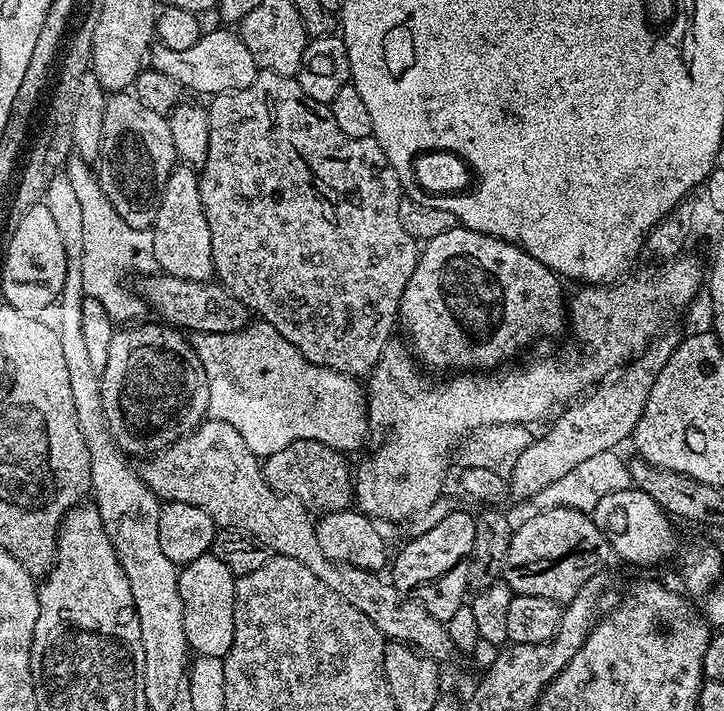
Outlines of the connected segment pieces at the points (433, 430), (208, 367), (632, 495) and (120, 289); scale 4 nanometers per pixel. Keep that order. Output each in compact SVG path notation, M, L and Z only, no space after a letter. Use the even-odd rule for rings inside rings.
M681 254L676 257L675 260L669 260L661 263L660 268L655 272L654 269L648 268L645 272L640 272L637 276L629 275L627 278L621 279L619 283L613 282L611 284L602 284L599 286L580 286L577 287L577 292L570 296L570 307L567 309L566 316L570 321L570 332L572 328L572 336L578 343L584 344L576 352L576 357L573 360L555 360L554 357L548 356L545 360L536 360L528 369L518 368L512 370L502 376L496 376L500 374L456 374L448 380L445 384L440 384L437 388L428 388L428 384L422 377L416 373L418 364L415 359L410 355L409 349L405 347L403 343L396 344L397 342L389 342L388 345L382 350L380 355L380 363L372 369L370 375L366 380L366 408L370 413L371 419L376 420L382 427L388 428L388 437L384 440L384 445L377 450L373 456L368 456L360 465L355 465L354 468L354 504L359 511L363 512L365 516L371 518L373 521L381 522L380 520L405 520L405 522L411 521L413 518L425 512L425 510L435 504L437 500L441 499L442 493L440 492L444 488L444 475L448 472L448 451L459 442L463 436L465 438L471 437L473 434L480 432L483 429L494 427L498 424L522 424L527 426L536 426L539 420L545 420L545 422L551 421L557 414L563 412L577 399L578 394L587 393L589 390L596 387L601 383L609 374L615 373L617 370L624 367L629 360L640 355L653 340L656 339L658 333L661 331L662 325L660 325L660 319L663 316L671 314L675 308L684 308L692 299L696 296L696 291L701 291L702 285L706 280L706 268L700 265L700 260L696 256L688 256L689 254Z
M263 322L249 323L243 331L224 335L197 332L191 341L208 379L211 419L234 426L257 458L285 448L296 434L294 420L302 418L296 408L328 398L328 388L332 388L332 382L336 384L334 370L311 364L274 326Z
M635 486L606 494L590 513L602 530L613 553L628 564L656 564L668 560L676 552L676 528L673 517L664 512L642 489Z
M75 154L69 156L66 175L70 186L74 186L74 195L82 205L82 290L90 300L102 302L106 314L114 322L136 322L141 319L145 305L141 297L131 292L126 285L120 284L120 272L152 274L158 265L154 258L154 238L146 228L126 226L114 210L112 203L105 198L100 189L93 169ZM144 307L144 308L143 308ZM124 320L124 321L120 321Z

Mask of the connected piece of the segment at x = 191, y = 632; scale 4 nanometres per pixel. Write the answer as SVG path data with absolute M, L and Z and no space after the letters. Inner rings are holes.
M211 554L194 558L194 562L183 565L178 572L178 590L184 611L184 629L188 647L196 656L223 657L234 642L234 602L236 581L230 566L218 562Z

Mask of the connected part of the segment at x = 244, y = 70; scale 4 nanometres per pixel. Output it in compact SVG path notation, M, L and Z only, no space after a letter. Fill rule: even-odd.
M219 27L213 32L205 31L190 50L170 50L165 44L157 43L150 52L151 67L167 74L177 85L184 87L185 84L192 92L219 94L237 92L250 86L258 71L254 58L250 58L250 50L246 50L242 38L235 31Z

